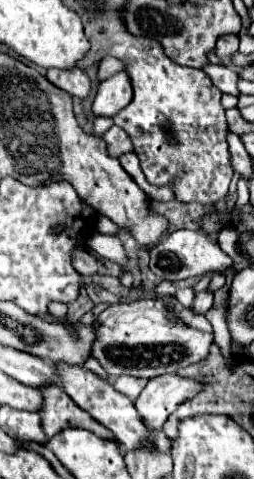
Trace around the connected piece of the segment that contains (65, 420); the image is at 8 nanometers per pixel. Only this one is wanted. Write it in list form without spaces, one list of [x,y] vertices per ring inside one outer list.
[[[45,387],[41,395],[43,407],[37,413],[41,417],[41,427],[47,437],[53,437],[61,429],[75,425],[89,429],[103,439],[113,439],[113,433],[99,421],[91,419],[91,415],[87,415],[87,411],[83,411],[79,405],[75,405],[73,399],[61,387]]]

